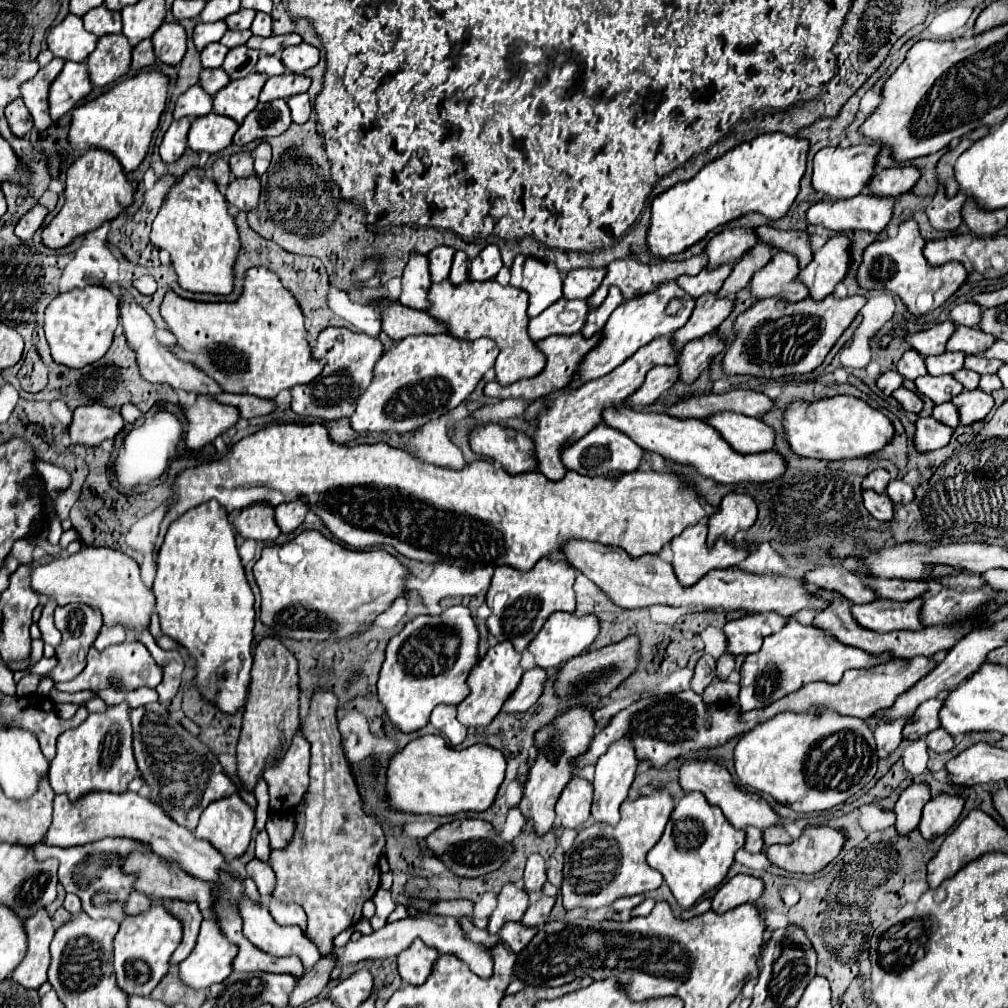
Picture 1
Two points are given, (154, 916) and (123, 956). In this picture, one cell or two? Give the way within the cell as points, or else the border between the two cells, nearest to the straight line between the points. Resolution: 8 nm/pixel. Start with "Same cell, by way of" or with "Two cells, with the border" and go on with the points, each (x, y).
Same cell, by way of (146, 929), (128, 951)

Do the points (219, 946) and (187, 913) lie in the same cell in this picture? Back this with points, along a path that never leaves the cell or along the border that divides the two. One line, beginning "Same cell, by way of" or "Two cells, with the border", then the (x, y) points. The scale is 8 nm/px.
Two cells, with the border (178, 967), (180, 962), (186, 960), (192, 953), (199, 936), (202, 920), (205, 917)

